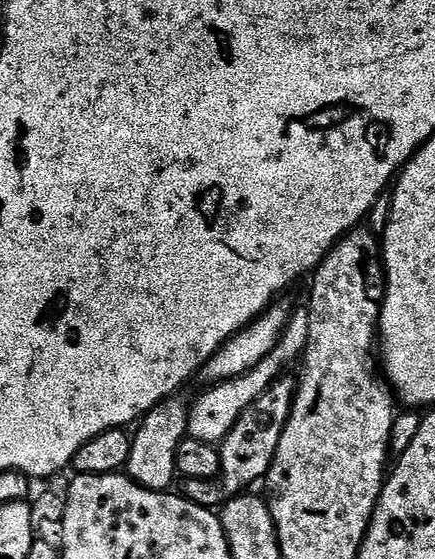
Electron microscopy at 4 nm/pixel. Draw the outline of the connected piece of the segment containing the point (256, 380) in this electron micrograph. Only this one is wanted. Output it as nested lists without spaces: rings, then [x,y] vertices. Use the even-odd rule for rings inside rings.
[[[309,308],[294,309],[290,319],[286,323],[286,330],[276,343],[276,347],[256,367],[252,367],[244,376],[238,377],[235,381],[224,381],[215,384],[195,405],[191,404],[188,409],[188,433],[197,441],[208,441],[221,443],[226,438],[228,431],[242,418],[244,411],[259,397],[273,381],[278,380],[287,372],[290,364],[297,362],[306,351],[308,343],[308,319],[310,318]]]

